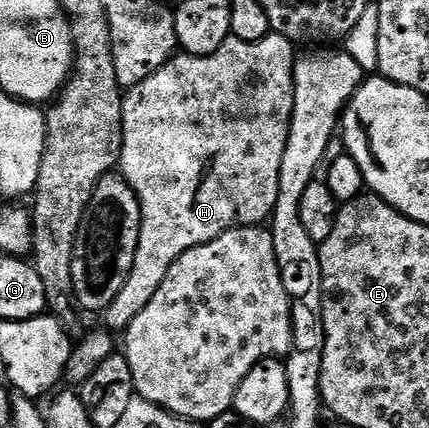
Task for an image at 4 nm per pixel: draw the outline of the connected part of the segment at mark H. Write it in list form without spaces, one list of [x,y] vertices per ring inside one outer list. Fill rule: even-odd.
[[[271,32],[264,36],[264,40],[245,42],[233,36],[227,38],[226,43],[214,54],[195,58],[193,54],[179,53],[162,65],[148,80],[129,87],[122,100],[122,127],[124,128],[124,144],[122,145],[122,160],[120,163],[121,177],[133,188],[142,209],[142,223],[140,224],[140,240],[136,244],[136,260],[132,260],[132,272],[116,295],[116,300],[108,304],[104,312],[105,329],[111,332],[124,332],[144,312],[144,307],[152,296],[156,296],[156,288],[164,284],[164,276],[168,276],[168,268],[184,252],[197,246],[208,244],[220,237],[225,230],[232,230],[235,226],[257,226],[265,223],[274,213],[276,196],[280,192],[280,160],[284,160],[284,148],[288,144],[290,135],[290,117],[294,111],[294,59],[295,47],[282,34]]]

